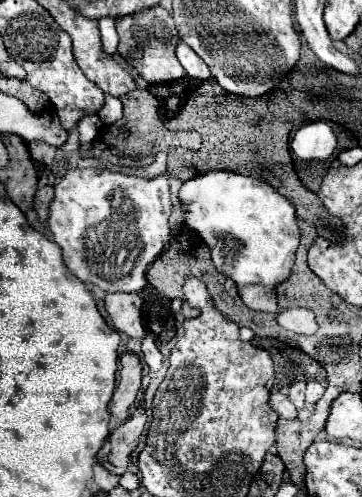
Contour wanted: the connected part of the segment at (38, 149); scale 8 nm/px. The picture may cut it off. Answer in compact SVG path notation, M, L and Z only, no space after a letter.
M32 141L32 143L28 145L28 149L30 149L30 155L32 155L38 163L44 163L44 165L52 163L54 157L56 157L56 149L50 147L50 145L46 145L46 143L40 143L40 141Z

